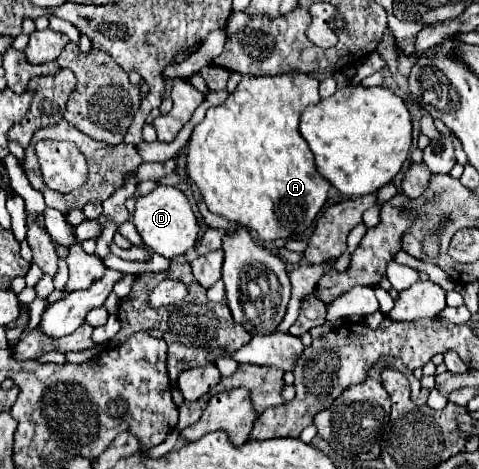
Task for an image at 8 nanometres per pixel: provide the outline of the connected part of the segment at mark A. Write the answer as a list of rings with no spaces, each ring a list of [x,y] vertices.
[[[285,73],[285,75],[277,75],[277,77],[243,77],[241,83],[237,85],[237,89],[227,97],[227,101],[219,107],[211,107],[205,115],[205,119],[193,129],[191,133],[191,139],[189,139],[189,151],[187,151],[187,173],[189,177],[193,179],[193,183],[199,187],[199,191],[203,193],[205,197],[205,205],[211,213],[215,215],[221,215],[229,221],[235,221],[235,223],[243,223],[245,227],[253,229],[261,241],[277,241],[277,239],[289,239],[293,237],[295,233],[307,229],[313,219],[317,217],[317,213],[323,209],[325,201],[327,201],[327,195],[329,195],[329,189],[331,189],[331,183],[327,183],[327,179],[323,179],[323,175],[319,175],[317,167],[315,167],[315,159],[313,159],[313,153],[309,149],[309,145],[305,143],[305,139],[301,137],[299,133],[299,117],[301,113],[305,111],[305,107],[309,105],[315,105],[321,101],[319,97],[319,81],[313,77],[313,75],[303,75],[303,73]]]

